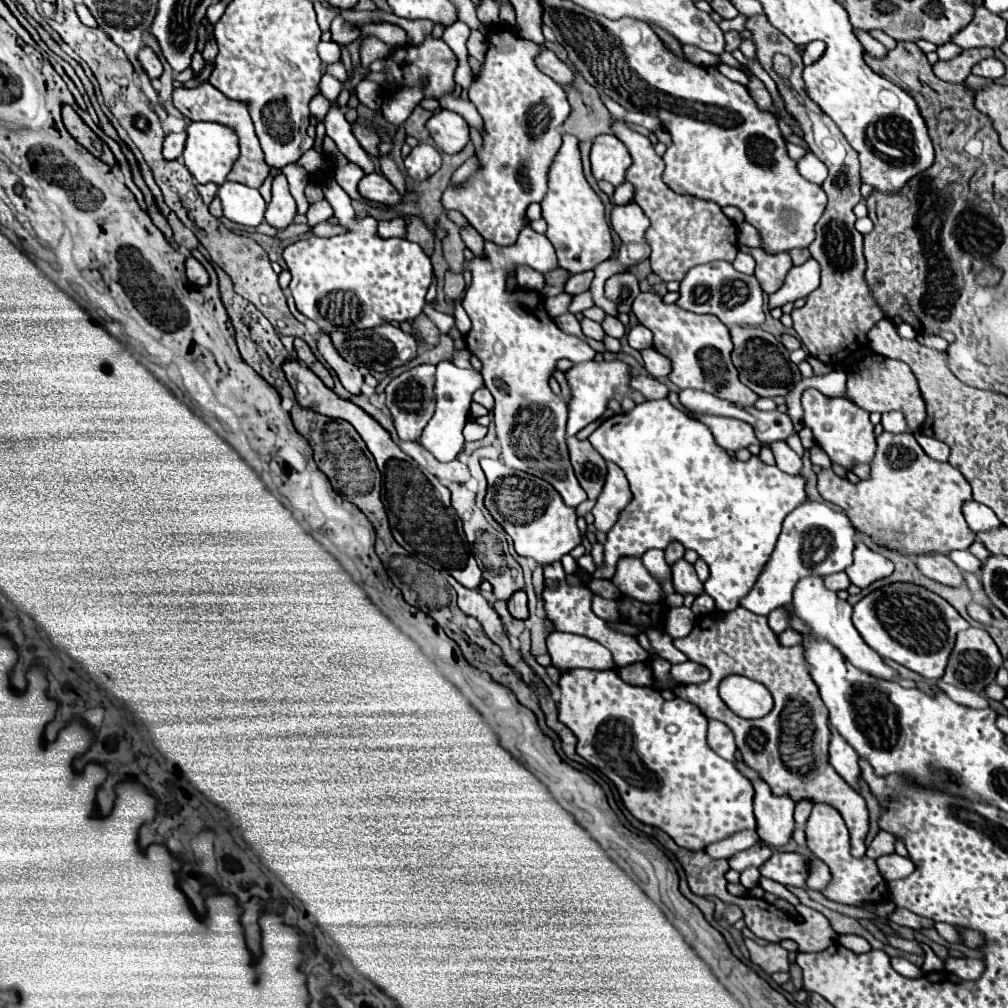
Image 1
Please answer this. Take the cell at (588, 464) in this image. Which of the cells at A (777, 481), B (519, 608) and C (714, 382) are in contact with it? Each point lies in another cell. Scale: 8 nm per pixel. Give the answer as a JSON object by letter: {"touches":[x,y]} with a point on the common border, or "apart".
{"A":{"touches":[596,449]},"B":"apart","C":"apart"}

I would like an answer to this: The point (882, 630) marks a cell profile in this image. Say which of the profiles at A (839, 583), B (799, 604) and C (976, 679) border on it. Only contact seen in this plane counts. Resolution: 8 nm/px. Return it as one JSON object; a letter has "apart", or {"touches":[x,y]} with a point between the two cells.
{"A":"apart","B":{"touches":[861,635]},"C":{"touches":[952,649]}}

